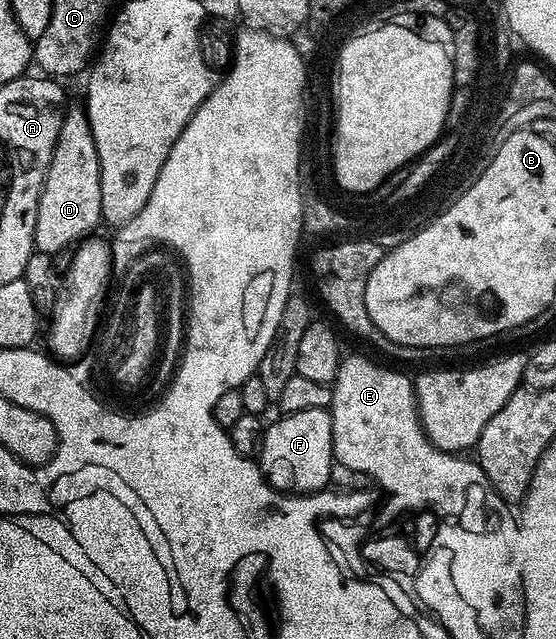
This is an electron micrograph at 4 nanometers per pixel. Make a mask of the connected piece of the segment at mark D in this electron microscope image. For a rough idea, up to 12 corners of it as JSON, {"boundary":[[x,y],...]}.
{"boundary":[[70,107],[39,198],[33,246],[57,254],[101,218],[101,163]]}

